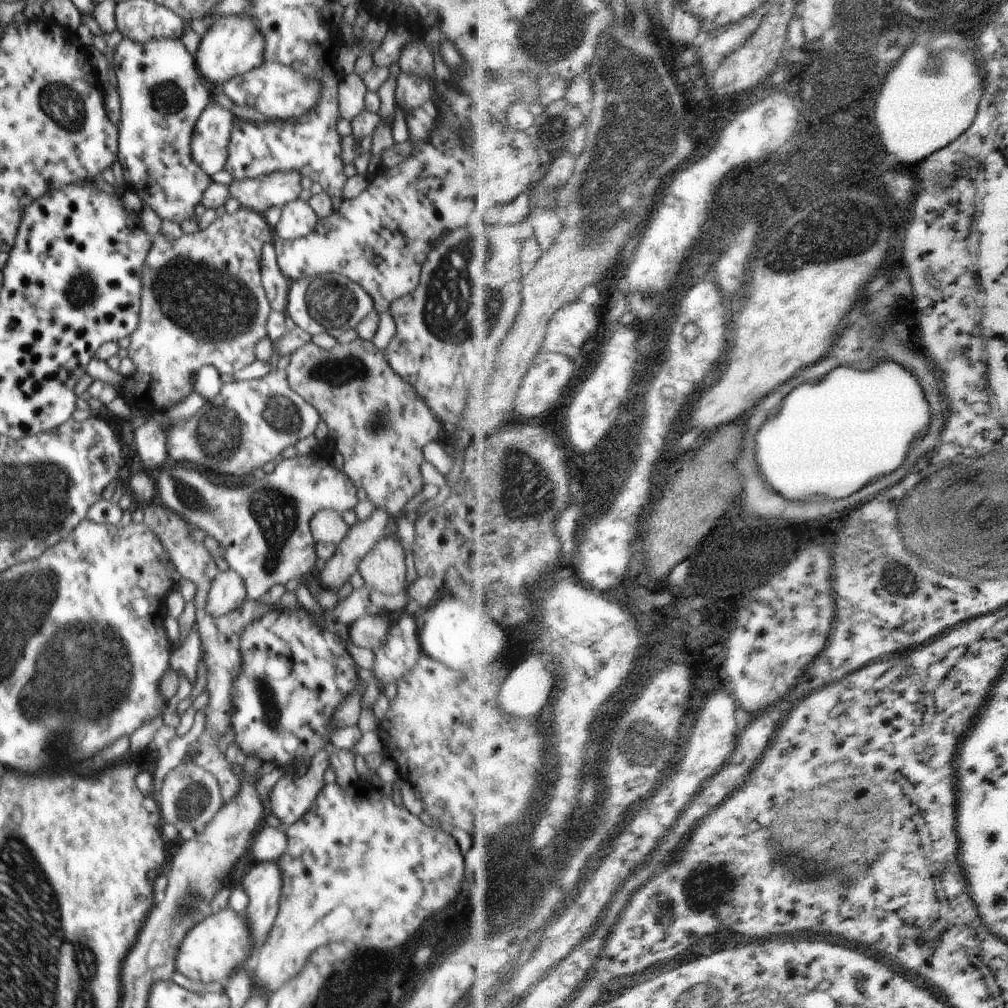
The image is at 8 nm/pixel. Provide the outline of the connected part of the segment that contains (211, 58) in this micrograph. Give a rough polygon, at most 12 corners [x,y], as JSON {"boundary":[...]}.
{"boundary":[[247,13],[217,18],[194,60],[202,82],[265,63],[264,36]]}

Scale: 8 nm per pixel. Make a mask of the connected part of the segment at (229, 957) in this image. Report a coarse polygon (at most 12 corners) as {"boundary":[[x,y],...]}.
{"boundary":[[219,907],[179,944],[176,971],[230,980],[254,951],[248,918]]}

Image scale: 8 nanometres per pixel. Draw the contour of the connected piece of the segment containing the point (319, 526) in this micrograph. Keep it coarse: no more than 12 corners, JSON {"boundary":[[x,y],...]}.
{"boundary":[[318,511],[311,520],[316,543],[340,544],[348,529],[342,513]]}

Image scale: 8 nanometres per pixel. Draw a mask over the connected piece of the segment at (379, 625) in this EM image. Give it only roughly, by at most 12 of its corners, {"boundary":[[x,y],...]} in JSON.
{"boundary":[[366,615],[350,625],[354,646],[376,650],[395,615]]}

